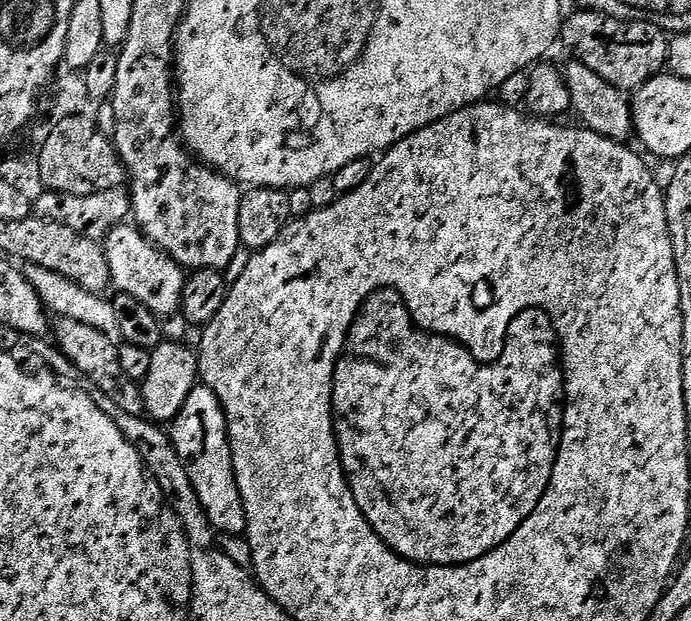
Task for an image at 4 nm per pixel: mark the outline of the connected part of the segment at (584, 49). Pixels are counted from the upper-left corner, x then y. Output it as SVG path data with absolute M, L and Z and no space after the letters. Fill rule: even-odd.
M576 10L569 20L567 17L563 21L559 39L562 44L564 40L565 46L576 55L573 57L579 63L594 70L594 74L601 76L607 84L628 90L633 87L632 76L659 76L668 63L669 33L664 33L665 29L659 23L651 24L647 19L619 20L601 12Z

